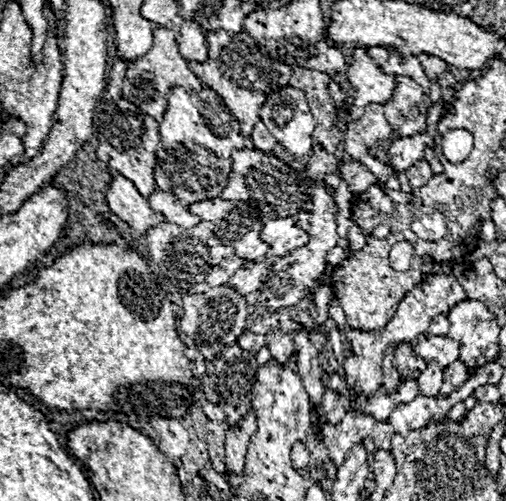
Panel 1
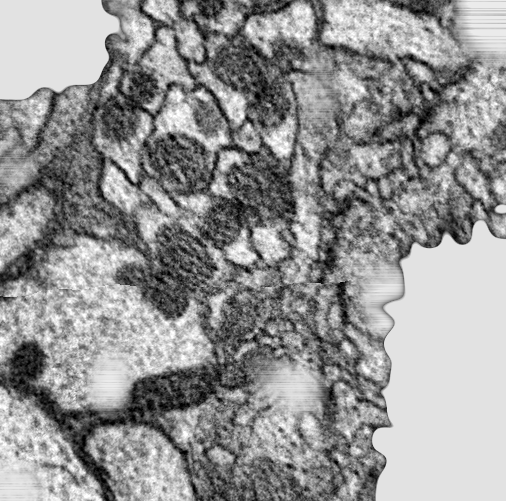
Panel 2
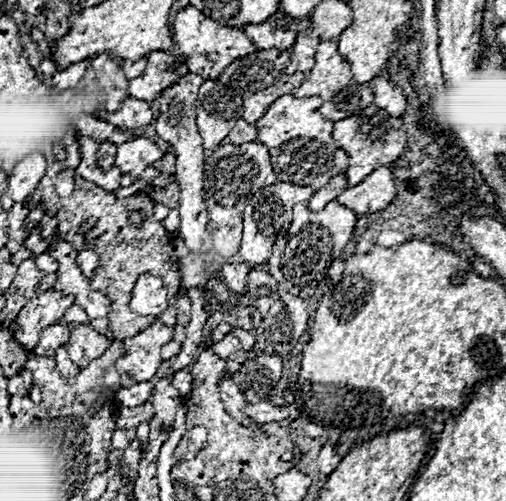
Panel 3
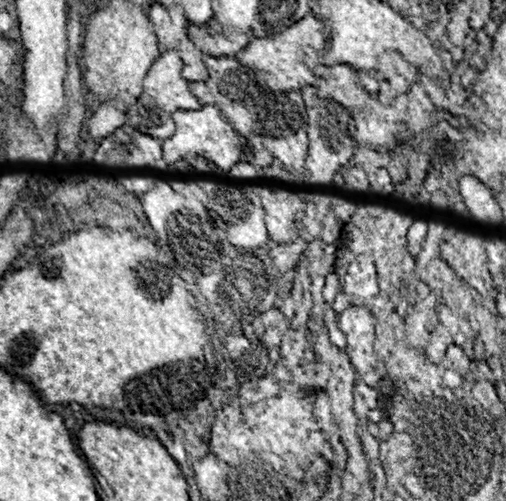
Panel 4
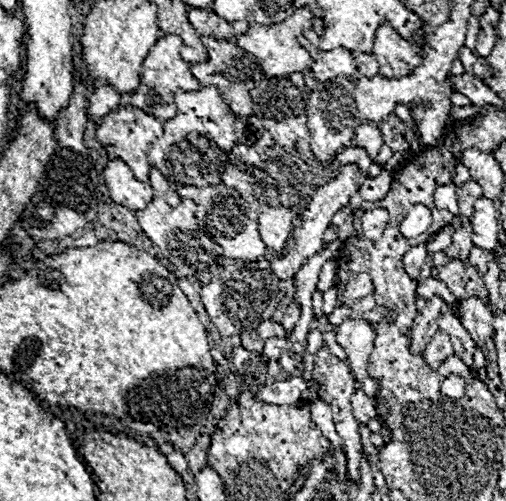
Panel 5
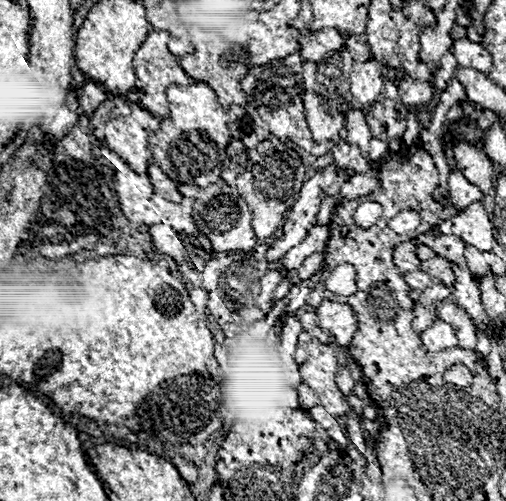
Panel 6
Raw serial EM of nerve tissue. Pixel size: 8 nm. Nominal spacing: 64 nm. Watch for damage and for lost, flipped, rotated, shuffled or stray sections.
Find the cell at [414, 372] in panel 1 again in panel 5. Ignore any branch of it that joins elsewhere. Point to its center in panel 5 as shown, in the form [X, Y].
[424, 327]

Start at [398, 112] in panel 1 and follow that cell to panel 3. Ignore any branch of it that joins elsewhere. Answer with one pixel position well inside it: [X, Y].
[114, 85]

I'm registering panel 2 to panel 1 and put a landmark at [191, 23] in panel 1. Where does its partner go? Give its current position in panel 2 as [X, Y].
[192, 24]

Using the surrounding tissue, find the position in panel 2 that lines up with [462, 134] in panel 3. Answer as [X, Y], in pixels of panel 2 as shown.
[40, 122]

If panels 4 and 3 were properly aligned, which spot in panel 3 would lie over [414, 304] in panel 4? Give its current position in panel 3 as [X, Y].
[87, 319]

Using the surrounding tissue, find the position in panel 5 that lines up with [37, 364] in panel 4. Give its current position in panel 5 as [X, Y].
[36, 370]

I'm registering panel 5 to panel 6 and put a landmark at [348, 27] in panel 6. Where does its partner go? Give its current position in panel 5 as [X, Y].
[352, 46]

